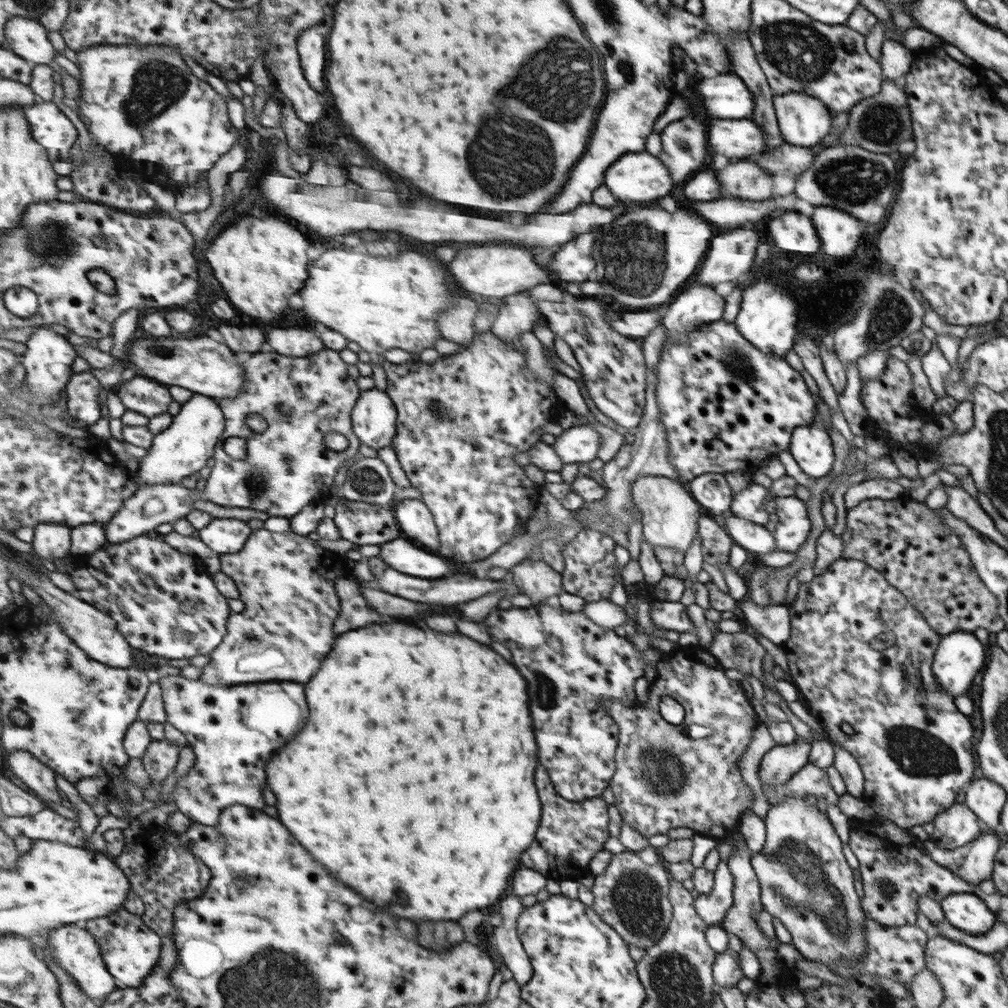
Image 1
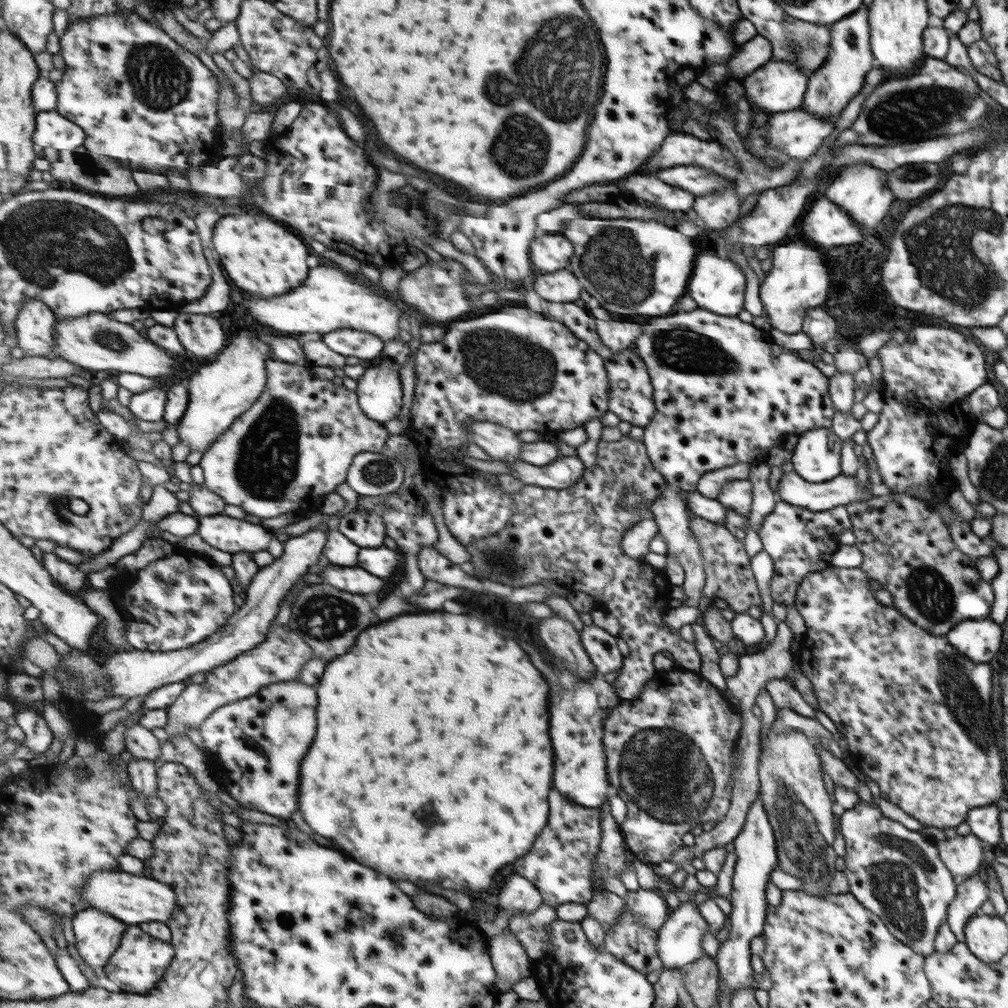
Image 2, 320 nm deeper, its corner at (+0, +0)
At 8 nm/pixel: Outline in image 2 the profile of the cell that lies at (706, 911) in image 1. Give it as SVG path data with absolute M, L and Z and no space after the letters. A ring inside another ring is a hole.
M689 901L680 903L677 909L670 912L669 918L665 920L656 936L656 951L662 969L676 967L687 969L690 963L697 960L702 953L701 938L707 927L708 924L703 920L695 905Z

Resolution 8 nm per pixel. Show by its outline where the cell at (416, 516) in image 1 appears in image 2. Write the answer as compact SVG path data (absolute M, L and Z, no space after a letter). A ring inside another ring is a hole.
M435 545L421 548L423 550L421 550L421 556L419 556L419 566L421 566L427 580L435 580L435 582L441 582L441 584L447 584L447 586L471 588L471 590L477 590L477 592L493 592L495 595L501 594L500 597L502 598L513 593L512 587L489 580L481 582L481 580L473 578L473 575L465 574L465 570L461 570L457 564L453 564L451 560L447 559L445 554L435 550Z

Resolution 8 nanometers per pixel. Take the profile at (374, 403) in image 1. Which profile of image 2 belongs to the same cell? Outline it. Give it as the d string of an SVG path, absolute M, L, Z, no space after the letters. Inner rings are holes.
M382 358L376 365L366 368L358 379L358 396L361 408L373 420L388 423L403 408L403 384L399 376L401 365Z

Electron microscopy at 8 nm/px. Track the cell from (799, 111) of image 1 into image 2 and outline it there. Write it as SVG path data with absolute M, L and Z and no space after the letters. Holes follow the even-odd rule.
M861 7L852 15L827 26L831 30L828 56L820 67L808 76L808 87L805 88L805 95L799 109L815 114L817 118L833 121L839 117L843 106L859 92L863 84L863 76L871 70L871 60L874 57L871 56L868 7Z

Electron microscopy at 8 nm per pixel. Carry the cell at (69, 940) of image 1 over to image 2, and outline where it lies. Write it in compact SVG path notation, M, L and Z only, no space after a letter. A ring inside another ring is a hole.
M89 907L74 916L72 928L81 958L101 972L120 948L128 924L101 909Z

